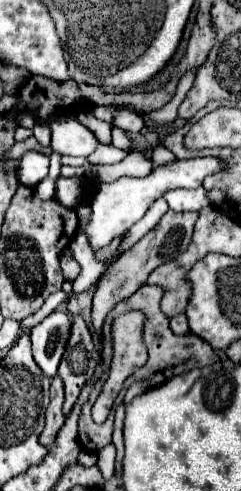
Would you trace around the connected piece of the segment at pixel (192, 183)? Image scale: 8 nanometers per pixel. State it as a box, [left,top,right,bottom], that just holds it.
[78,157,220,251]

